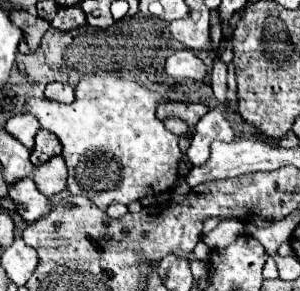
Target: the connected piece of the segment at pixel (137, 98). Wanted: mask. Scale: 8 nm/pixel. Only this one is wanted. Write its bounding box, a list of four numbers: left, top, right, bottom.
[27,74,183,211]

